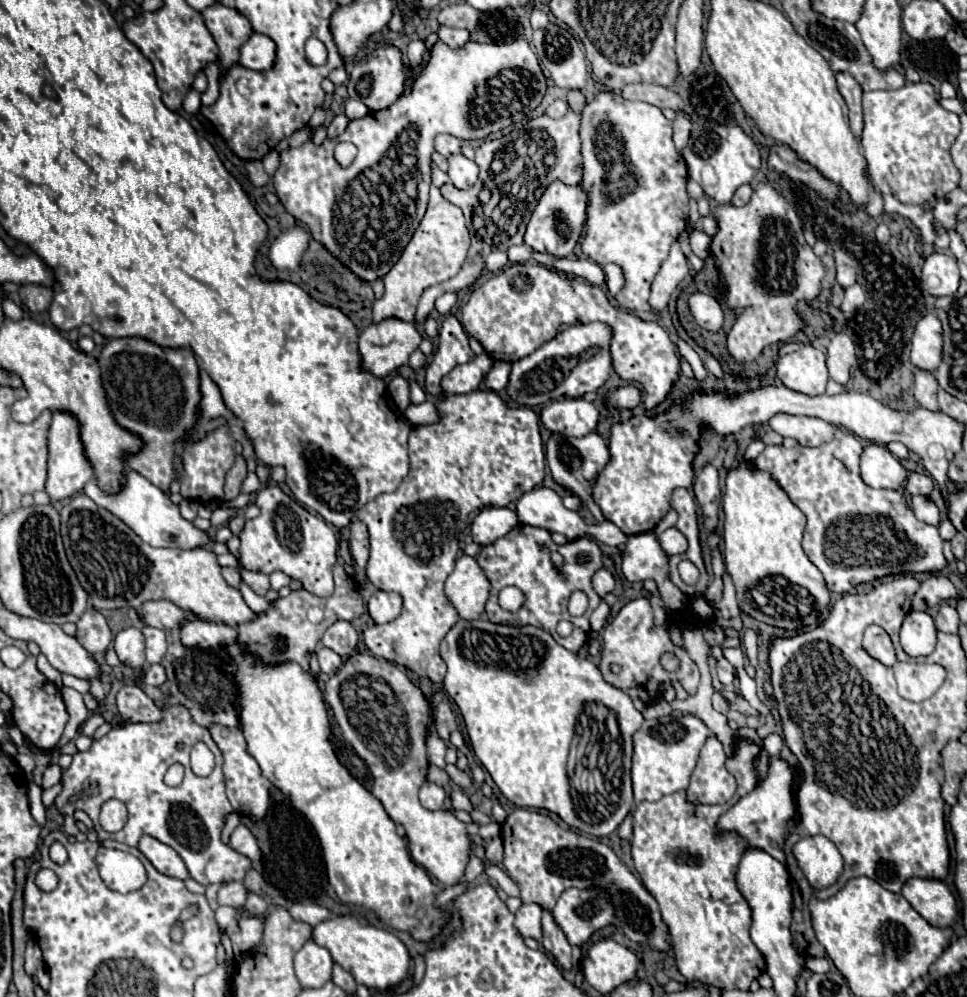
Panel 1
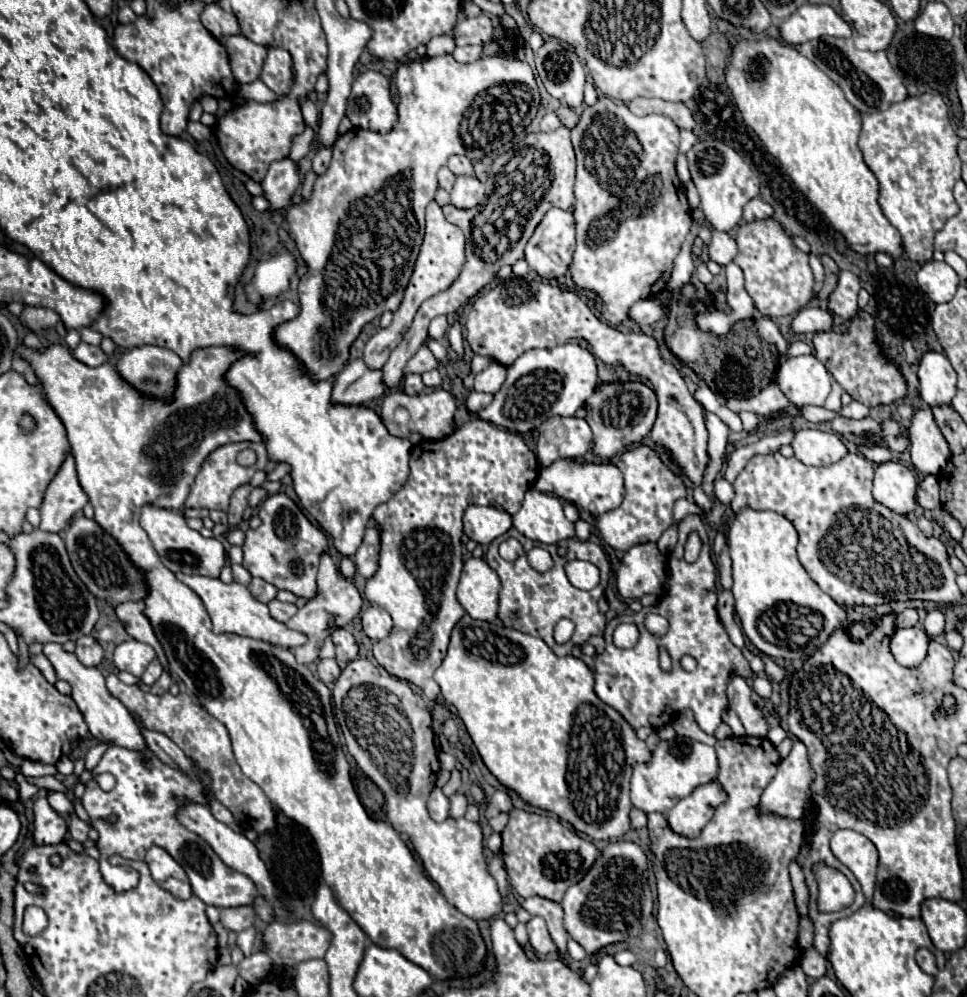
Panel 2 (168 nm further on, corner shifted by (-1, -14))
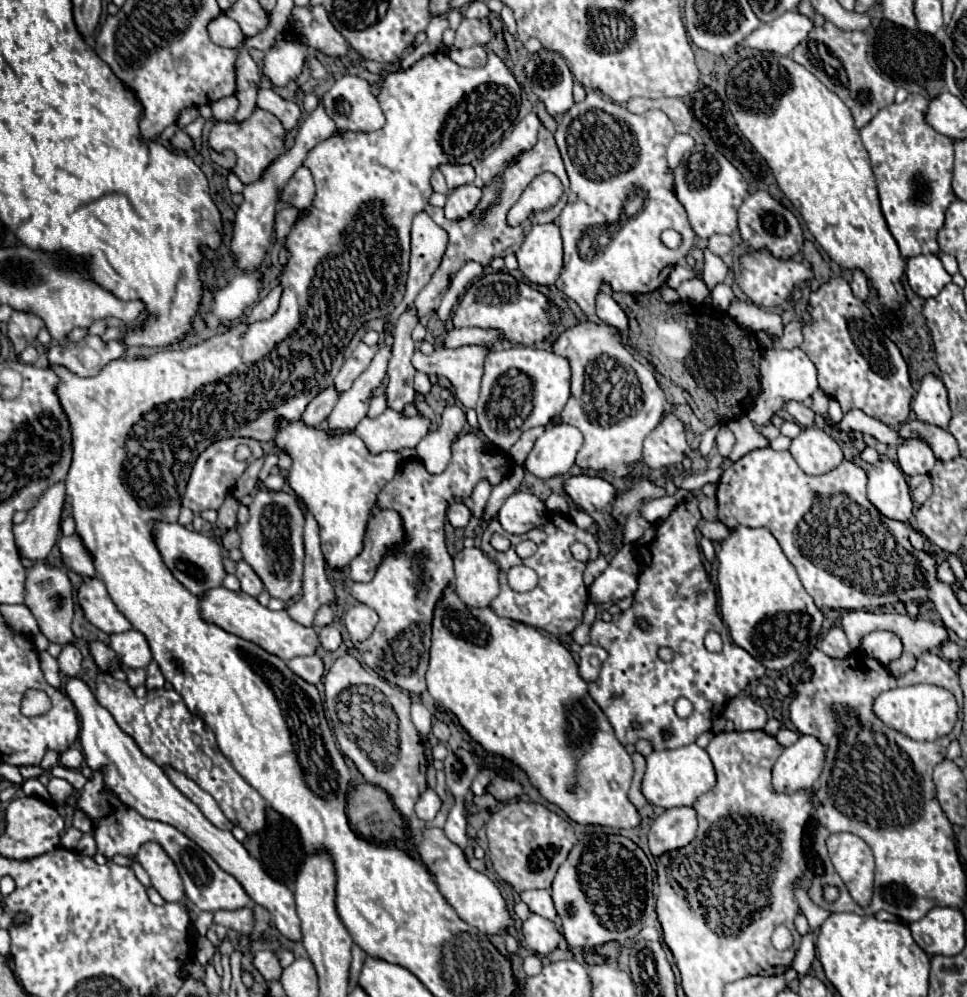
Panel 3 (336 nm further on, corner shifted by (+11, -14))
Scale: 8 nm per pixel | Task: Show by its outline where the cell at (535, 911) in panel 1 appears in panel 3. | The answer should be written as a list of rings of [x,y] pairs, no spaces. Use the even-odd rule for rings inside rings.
[[[531,914],[523,926],[521,926],[521,932],[523,932],[523,938],[525,938],[525,944],[535,950],[537,954],[543,954],[547,956],[549,952],[553,952],[561,940],[561,934],[557,932],[555,924],[537,916],[537,914]]]

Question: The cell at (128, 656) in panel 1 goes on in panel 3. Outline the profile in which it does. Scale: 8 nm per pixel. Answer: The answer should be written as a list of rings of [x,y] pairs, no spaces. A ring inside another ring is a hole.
[[[137,630],[111,636],[111,650],[115,652],[115,662],[121,668],[147,668],[151,662],[151,650],[145,636]]]

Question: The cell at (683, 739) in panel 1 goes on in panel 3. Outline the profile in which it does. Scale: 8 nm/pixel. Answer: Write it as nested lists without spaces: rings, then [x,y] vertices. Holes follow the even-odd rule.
[[[697,744],[681,746],[675,750],[661,750],[661,752],[655,750],[647,756],[647,770],[641,782],[641,794],[653,806],[661,808],[691,806],[701,794],[705,794],[713,786],[715,786],[715,770],[711,758]]]

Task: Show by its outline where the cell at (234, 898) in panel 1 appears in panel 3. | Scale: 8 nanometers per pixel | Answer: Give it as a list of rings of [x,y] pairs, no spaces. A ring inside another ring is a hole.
[[[249,908],[217,910],[213,920],[215,920],[215,924],[221,924],[221,926],[231,928],[231,930],[237,930],[241,936],[249,934],[253,930],[253,912]]]

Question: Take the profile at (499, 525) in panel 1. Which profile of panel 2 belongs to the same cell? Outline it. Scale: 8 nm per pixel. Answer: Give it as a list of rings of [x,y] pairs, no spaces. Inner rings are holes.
[[[469,506],[463,516],[463,526],[465,534],[483,546],[511,528],[511,514],[501,508]]]

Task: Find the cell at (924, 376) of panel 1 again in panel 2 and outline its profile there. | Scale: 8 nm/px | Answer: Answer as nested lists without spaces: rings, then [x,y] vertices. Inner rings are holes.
[[[921,408],[909,428],[909,454],[917,472],[921,474],[941,474],[951,456],[943,434],[933,422],[931,408]]]

